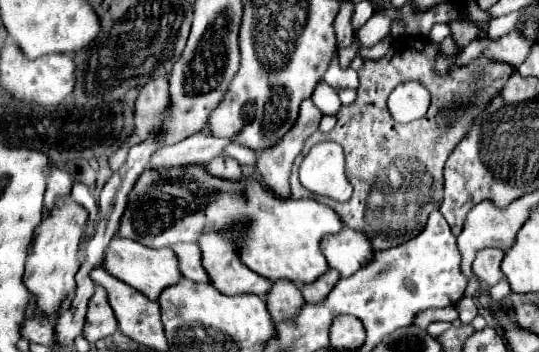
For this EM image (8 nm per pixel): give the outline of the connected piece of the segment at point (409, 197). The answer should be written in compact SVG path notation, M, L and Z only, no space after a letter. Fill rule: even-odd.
M400 37L392 43L392 49L382 59L366 59L358 71L360 85L356 101L336 113L338 123L330 133L312 133L296 157L290 177L292 197L326 203L350 229L364 233L376 251L396 247L416 237L426 227L428 215L442 203L442 169L446 159L466 137L476 117L488 107L488 103L506 83L506 63L482 55L468 65L458 67L458 55L460 47L452 37L446 37L440 45L428 39ZM438 55L444 55L450 61L450 71L446 75L434 73ZM406 81L422 83L432 93L432 103L422 119L402 125L390 117L386 101L390 91L398 83ZM320 141L336 141L344 149L346 177L354 187L352 199L346 203L312 195L298 181L298 167L302 159L310 147Z

